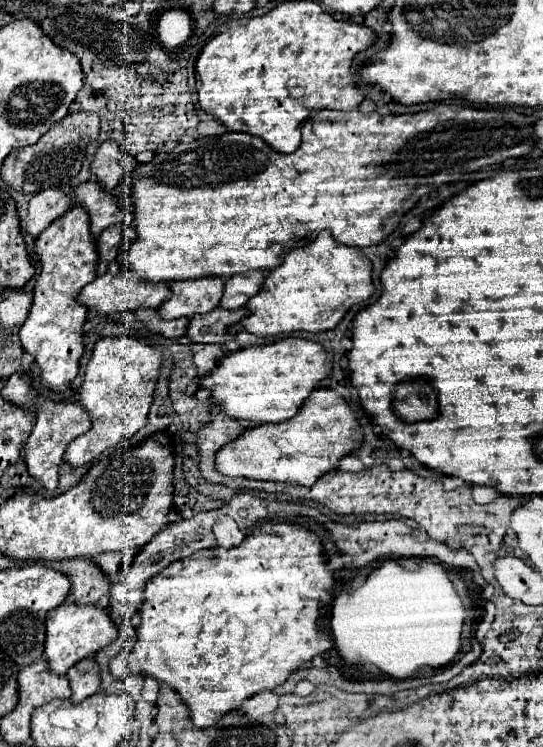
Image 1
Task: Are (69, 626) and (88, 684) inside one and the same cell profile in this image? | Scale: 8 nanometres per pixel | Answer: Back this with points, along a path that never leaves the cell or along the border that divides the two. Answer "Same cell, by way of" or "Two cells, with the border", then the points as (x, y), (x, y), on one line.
Two cells, with the border (65, 675), (70, 667), (79, 663), (82, 659), (95, 656)

